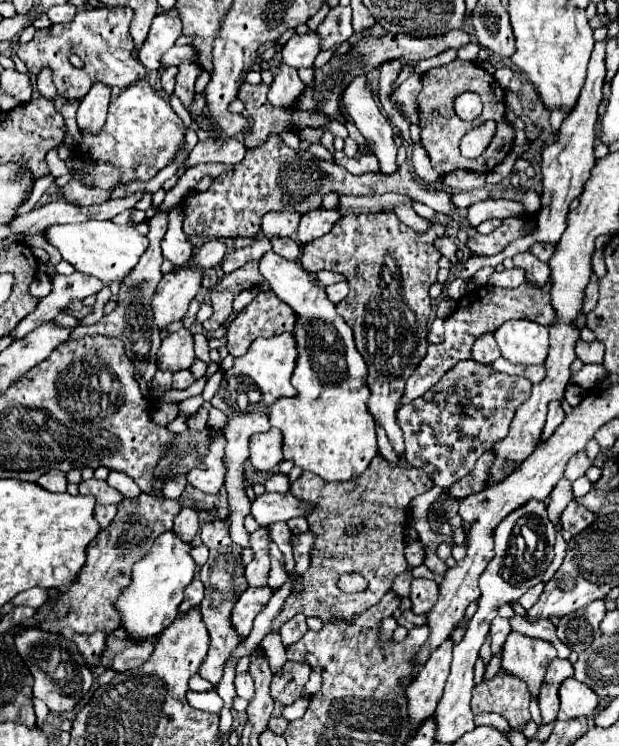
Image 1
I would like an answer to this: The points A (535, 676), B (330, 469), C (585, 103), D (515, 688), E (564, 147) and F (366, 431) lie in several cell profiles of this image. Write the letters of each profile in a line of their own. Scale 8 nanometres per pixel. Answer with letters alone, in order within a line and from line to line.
A
B F
C E
D

